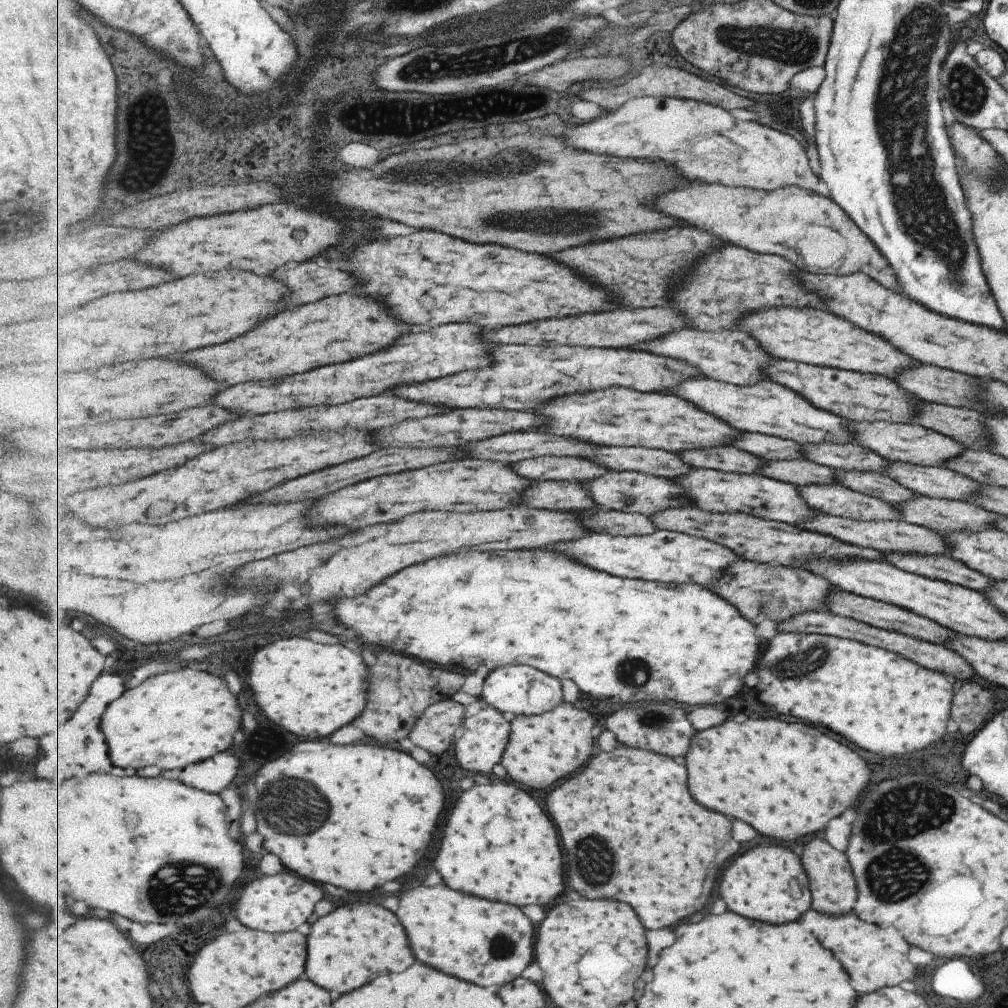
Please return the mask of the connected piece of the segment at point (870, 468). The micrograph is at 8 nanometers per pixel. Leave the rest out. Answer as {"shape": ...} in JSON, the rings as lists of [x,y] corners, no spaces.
{"shape":[[[806,444],[805,459],[821,466],[845,472],[874,472],[884,474],[887,461],[879,454],[851,444]]]}

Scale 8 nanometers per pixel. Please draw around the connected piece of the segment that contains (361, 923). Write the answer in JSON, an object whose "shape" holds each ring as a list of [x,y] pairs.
{"shape":[[[345,904],[339,906],[333,914],[312,921],[311,925],[307,937],[307,976],[331,992],[353,992],[375,980],[379,974],[401,972],[415,964],[415,956],[411,952],[403,924],[391,910],[379,904]]]}

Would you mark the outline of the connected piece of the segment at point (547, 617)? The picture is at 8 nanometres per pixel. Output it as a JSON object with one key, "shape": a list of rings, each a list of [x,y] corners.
{"shape":[[[523,549],[507,550],[507,552],[471,552],[471,554],[449,554],[443,558],[429,560],[425,564],[417,564],[413,568],[401,570],[399,574],[391,576],[385,586],[379,584],[371,592],[367,592],[361,598],[353,600],[339,600],[335,604],[335,612],[339,620],[355,628],[359,636],[363,636],[371,644],[383,644],[387,648],[393,648],[417,658],[423,658],[425,662],[435,662],[441,666],[461,666],[468,670],[473,670],[475,658],[479,658],[487,668],[499,668],[499,666],[509,666],[509,664],[531,664],[551,676],[557,678],[567,678],[577,682],[581,689],[591,696],[600,700],[619,700],[625,706],[631,702],[681,702],[681,704],[693,704],[693,706],[705,706],[705,704],[721,704],[733,696],[737,696],[745,688],[745,678],[747,674],[757,666],[757,658],[761,654],[761,640],[757,636],[757,626],[749,622],[740,613],[739,608],[735,608],[731,602],[718,595],[713,589],[699,586],[699,584],[663,584],[663,582],[647,582],[647,580],[627,580],[627,578],[617,578],[607,574],[607,604],[605,604],[605,574],[599,570],[591,570],[583,566],[581,562],[573,560],[563,554],[553,554],[544,549]]]}

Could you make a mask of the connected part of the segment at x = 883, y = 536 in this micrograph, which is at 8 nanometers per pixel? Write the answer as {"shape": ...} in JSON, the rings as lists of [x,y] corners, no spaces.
{"shape":[[[825,513],[815,514],[805,524],[798,524],[803,530],[813,530],[817,534],[830,536],[835,540],[847,542],[851,546],[859,548],[875,549],[879,552],[891,552],[891,554],[917,554],[917,556],[945,556],[947,555],[947,544],[943,533],[936,532],[923,526],[911,524],[901,520],[881,520],[881,522],[861,522],[850,518],[826,515]]]}

